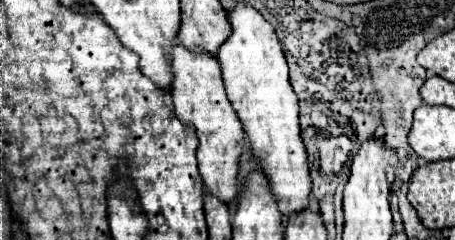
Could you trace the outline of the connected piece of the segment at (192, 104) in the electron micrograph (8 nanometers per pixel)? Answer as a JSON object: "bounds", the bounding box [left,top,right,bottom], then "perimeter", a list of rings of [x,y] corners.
{"bounds":[171,43,245,203],"perimeter":[[[175,43],[171,47],[171,73],[173,73],[173,83],[171,83],[171,99],[173,99],[173,109],[175,115],[183,123],[195,125],[199,147],[197,147],[197,163],[199,163],[199,173],[203,177],[205,187],[217,195],[221,201],[229,203],[237,197],[237,171],[239,171],[239,155],[245,151],[245,131],[243,125],[231,107],[225,89],[223,89],[223,79],[221,79],[221,67],[217,59],[201,47],[197,49],[187,49],[181,43]]]}

